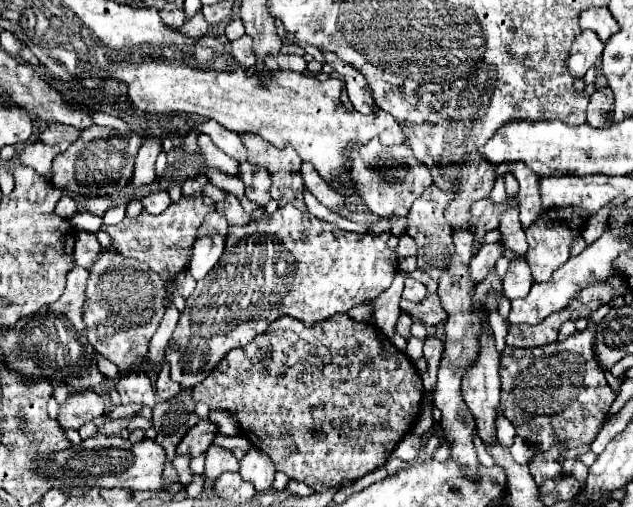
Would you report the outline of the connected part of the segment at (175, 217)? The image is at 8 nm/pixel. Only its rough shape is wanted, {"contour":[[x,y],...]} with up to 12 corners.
{"contour":[[182,197],[160,215],[104,225],[118,253],[164,281],[188,265],[214,205]]}

